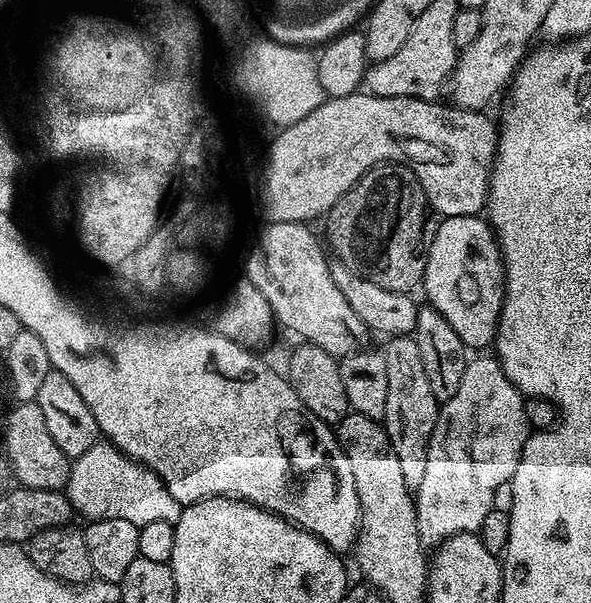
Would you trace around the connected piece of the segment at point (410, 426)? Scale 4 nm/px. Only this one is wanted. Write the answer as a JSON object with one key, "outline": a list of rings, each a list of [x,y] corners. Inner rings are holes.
{"outline":[[[395,335],[384,347],[388,367],[388,397],[384,406],[384,426],[396,449],[404,481],[416,485],[424,481],[428,466],[428,445],[436,429],[440,400],[432,393],[428,372],[424,370],[424,357],[420,357],[417,338],[410,335]]]}

